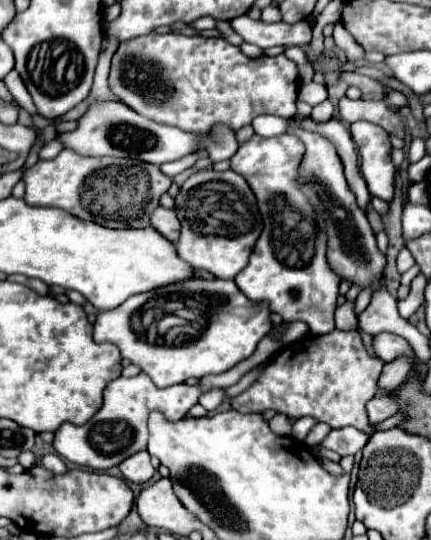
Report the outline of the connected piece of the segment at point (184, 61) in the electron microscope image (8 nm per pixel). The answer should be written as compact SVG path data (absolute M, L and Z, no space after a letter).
M149 33L137 39L127 39L119 45L113 55L111 73L109 73L109 89L111 93L129 105L139 115L145 115L157 123L173 125L193 135L209 135L213 125L227 125L233 131L249 125L253 117L269 113L279 117L293 117L297 113L293 105L293 91L297 99L299 83L297 83L297 65L285 55L277 57L259 57L251 59L241 53L239 47L227 43L221 37L189 37L189 35L159 35Z

